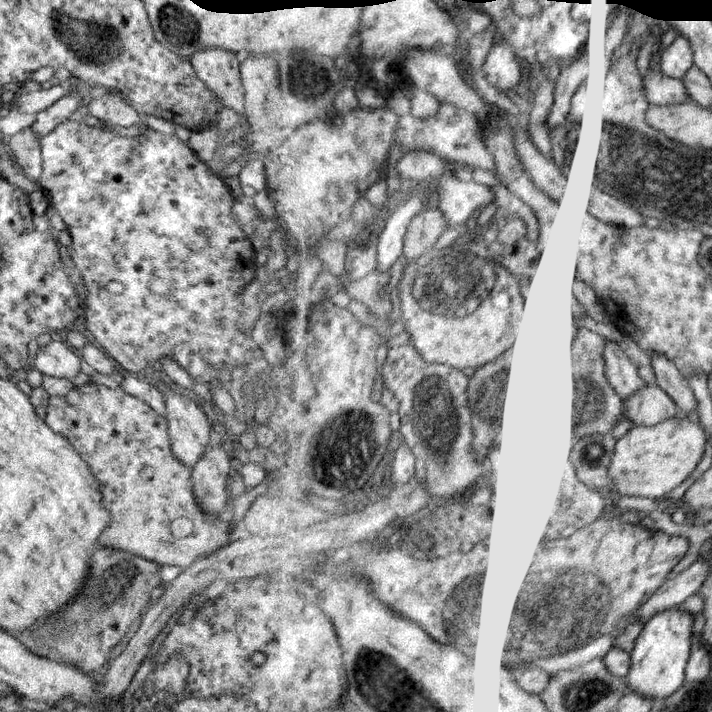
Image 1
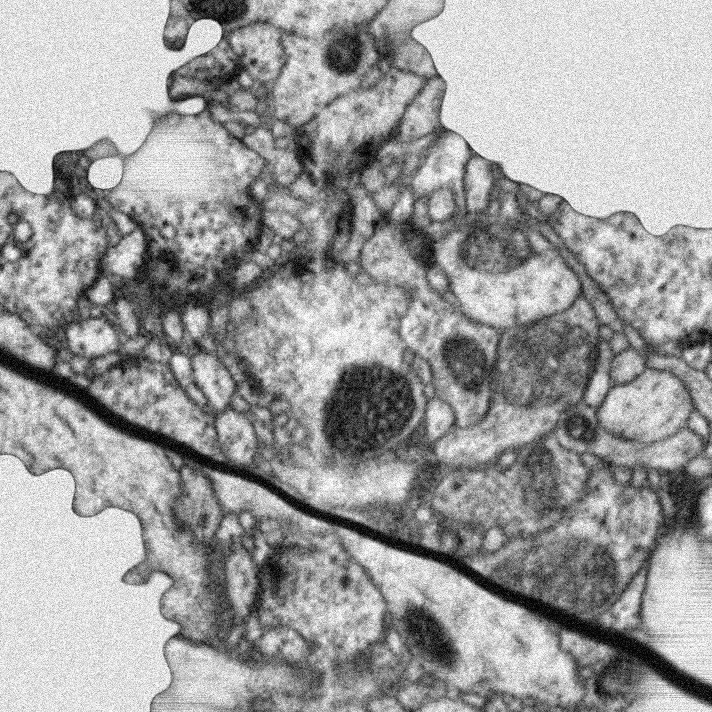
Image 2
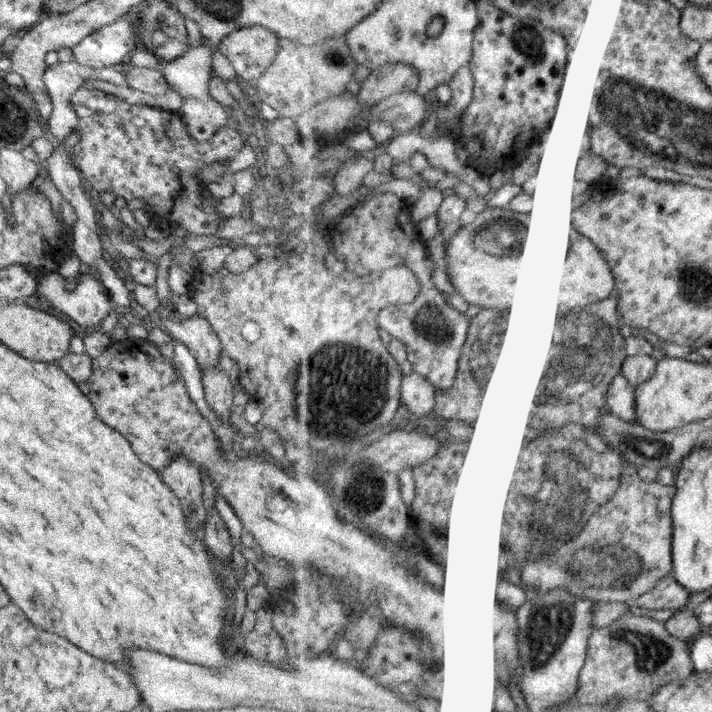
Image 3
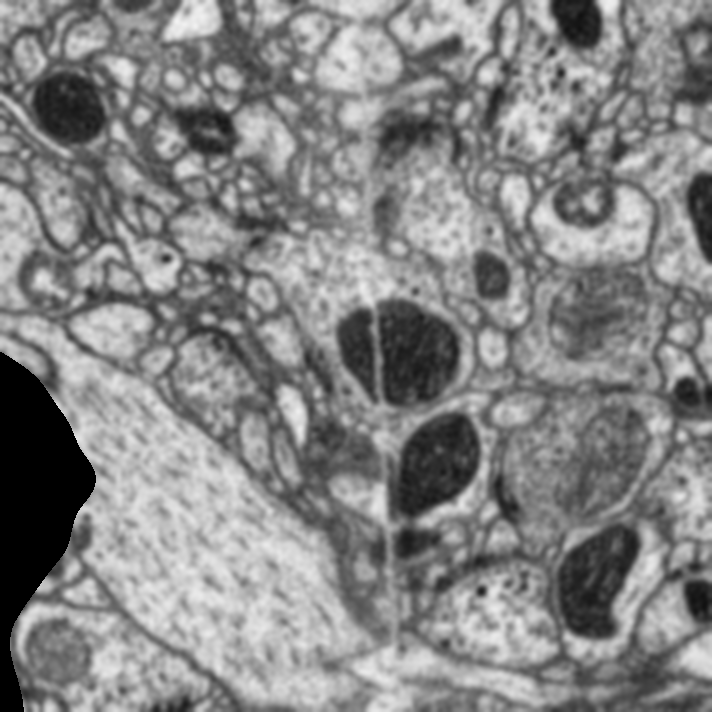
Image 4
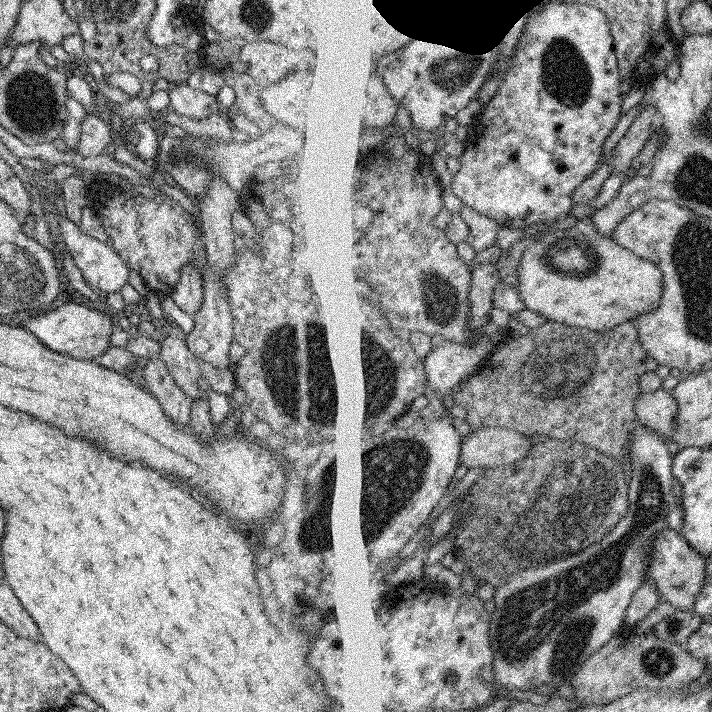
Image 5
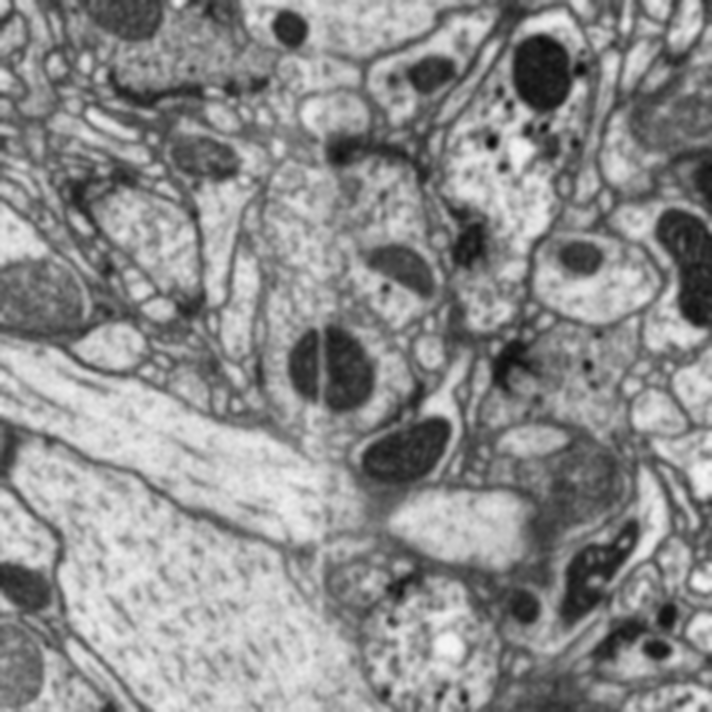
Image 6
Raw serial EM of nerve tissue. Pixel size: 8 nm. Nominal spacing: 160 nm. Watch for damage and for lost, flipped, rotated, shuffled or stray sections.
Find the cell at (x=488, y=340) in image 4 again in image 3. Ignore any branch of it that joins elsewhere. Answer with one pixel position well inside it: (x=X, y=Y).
(x=418, y=394)

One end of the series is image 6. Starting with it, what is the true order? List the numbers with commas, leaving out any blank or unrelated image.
6, 5, 4, 3, 2, 1

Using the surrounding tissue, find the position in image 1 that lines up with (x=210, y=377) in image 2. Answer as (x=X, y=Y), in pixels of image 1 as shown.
(x=188, y=404)

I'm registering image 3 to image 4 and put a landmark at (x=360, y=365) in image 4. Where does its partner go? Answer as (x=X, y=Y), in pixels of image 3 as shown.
(x=287, y=390)

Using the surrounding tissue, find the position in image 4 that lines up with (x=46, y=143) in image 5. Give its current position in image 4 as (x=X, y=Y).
(x=90, y=146)

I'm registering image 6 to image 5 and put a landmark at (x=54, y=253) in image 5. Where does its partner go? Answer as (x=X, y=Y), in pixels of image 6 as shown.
(x=63, y=268)

